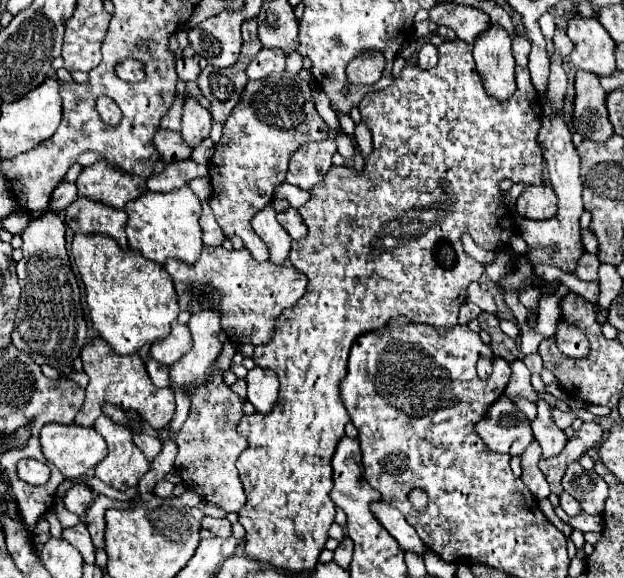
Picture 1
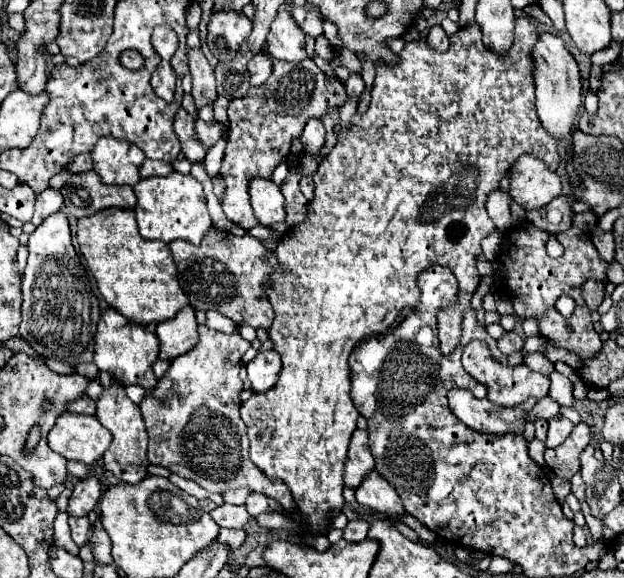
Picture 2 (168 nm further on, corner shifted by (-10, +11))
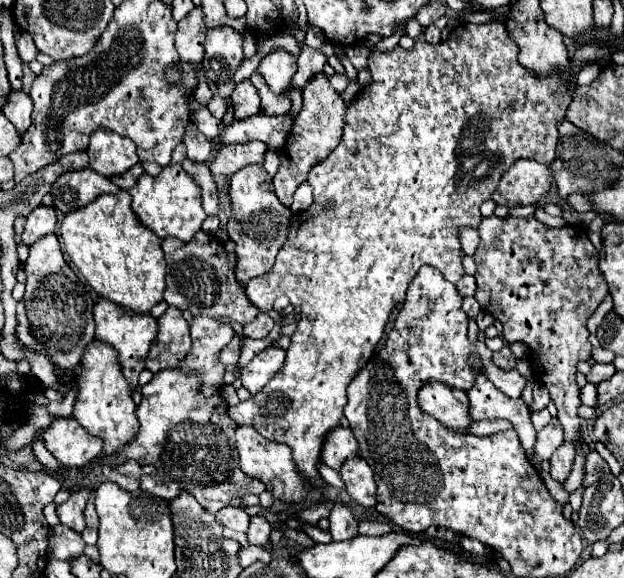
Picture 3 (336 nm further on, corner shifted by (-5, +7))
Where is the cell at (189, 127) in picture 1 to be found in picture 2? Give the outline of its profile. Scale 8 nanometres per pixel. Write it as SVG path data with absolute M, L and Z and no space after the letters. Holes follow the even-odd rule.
M188 49L188 65L190 65L190 75L192 75L192 97L196 109L202 109L204 105L210 105L216 101L216 83L214 83L214 73L204 57L204 53L198 49Z

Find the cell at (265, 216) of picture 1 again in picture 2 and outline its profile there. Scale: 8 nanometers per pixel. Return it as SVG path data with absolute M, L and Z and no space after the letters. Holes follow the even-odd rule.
M254 179L250 183L250 201L254 215L262 225L280 223L286 219L284 209L284 197L280 193L280 187L266 179Z

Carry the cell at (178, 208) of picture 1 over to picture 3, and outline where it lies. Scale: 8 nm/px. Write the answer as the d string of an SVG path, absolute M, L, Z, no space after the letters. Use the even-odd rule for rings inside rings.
M171 163L163 167L159 175L143 173L135 187L129 189L133 195L133 211L141 219L141 223L151 229L157 237L177 237L181 241L191 241L191 237L201 229L205 221L205 211L201 207L201 187L195 183L191 175L179 163Z

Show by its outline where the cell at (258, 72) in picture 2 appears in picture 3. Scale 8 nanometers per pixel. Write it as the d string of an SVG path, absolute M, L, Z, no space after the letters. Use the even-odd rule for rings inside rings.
M249 79L235 85L231 101L233 101L235 121L243 121L243 119L259 113L259 93Z

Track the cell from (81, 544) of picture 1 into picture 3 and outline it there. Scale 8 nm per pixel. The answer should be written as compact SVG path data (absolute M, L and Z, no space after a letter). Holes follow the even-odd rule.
M55 525L49 531L49 555L59 561L71 561L79 555L83 555L85 541L79 533L73 533L73 529L67 529L65 525Z

